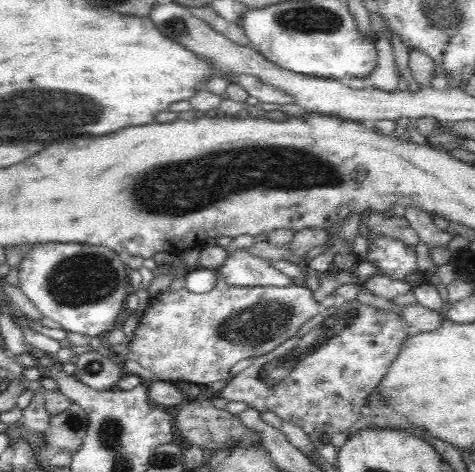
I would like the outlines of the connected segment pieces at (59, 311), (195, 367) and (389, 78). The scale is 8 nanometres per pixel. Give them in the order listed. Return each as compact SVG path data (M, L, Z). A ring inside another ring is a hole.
M63 242L36 244L24 255L17 267L18 287L42 316L58 322L67 333L76 332L82 336L92 336L95 343L103 341L106 333L114 328L114 322L119 320L120 310L129 295L126 290L129 283L126 261L123 261L117 252L106 247Z
M217 273L217 281L212 290L203 293L190 292L186 287L177 291L166 290L152 300L138 320L136 330L125 354L126 359L136 360L140 366L150 370L158 381L192 383L208 386L228 380L229 371L244 358L256 358L276 350L285 340L296 333L320 310L321 304L311 289L290 283L285 287L228 286L224 277Z
M375 34L374 43L378 49L378 64L374 68L374 72L366 77L368 85L378 89L391 90L400 88L398 80L400 80L400 72L394 60L394 51L390 40L384 34Z

